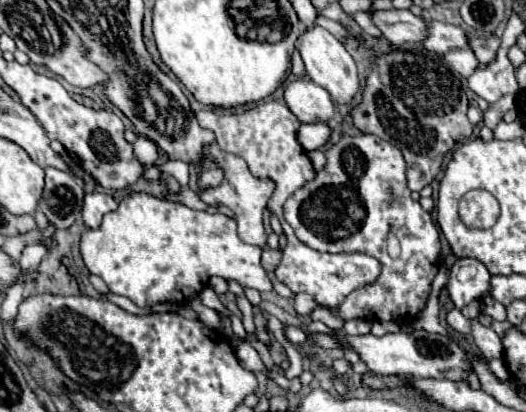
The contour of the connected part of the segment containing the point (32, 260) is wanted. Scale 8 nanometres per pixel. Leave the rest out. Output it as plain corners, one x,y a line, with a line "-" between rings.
41,244
29,245
23,250
19,265
22,269
35,269
46,253
47,248

